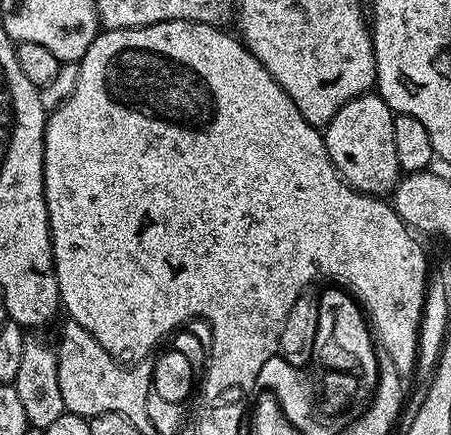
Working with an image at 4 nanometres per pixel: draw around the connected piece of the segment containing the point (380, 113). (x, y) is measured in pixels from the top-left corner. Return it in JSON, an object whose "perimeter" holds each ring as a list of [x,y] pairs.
{"perimeter":[[[369,92],[350,100],[328,121],[323,131],[326,152],[330,160],[336,165],[336,171],[341,178],[355,190],[361,190],[364,194],[373,196],[388,196],[395,190],[397,182],[402,177],[402,171],[398,164],[398,151],[394,148],[394,124],[392,119],[394,111],[382,99],[379,93]]]}

